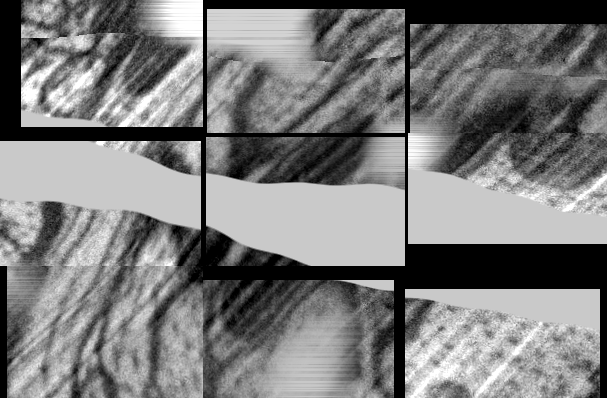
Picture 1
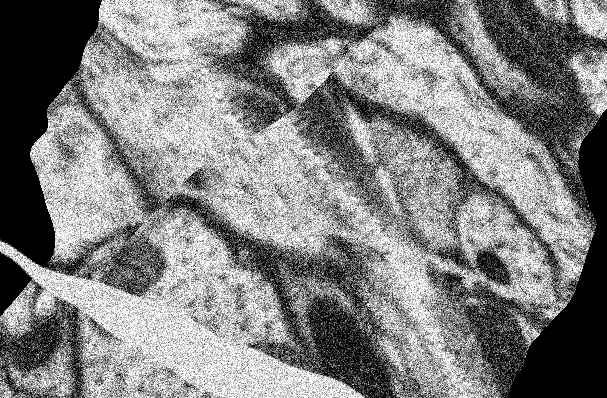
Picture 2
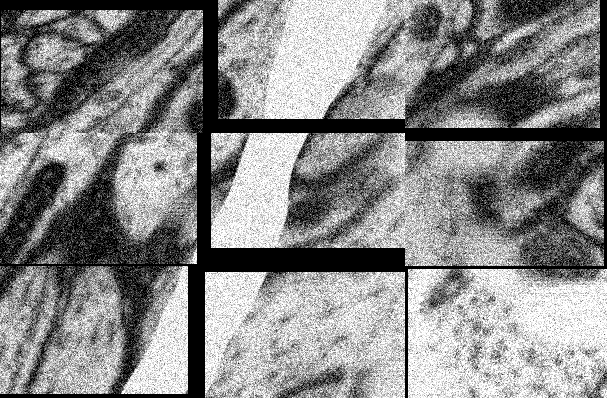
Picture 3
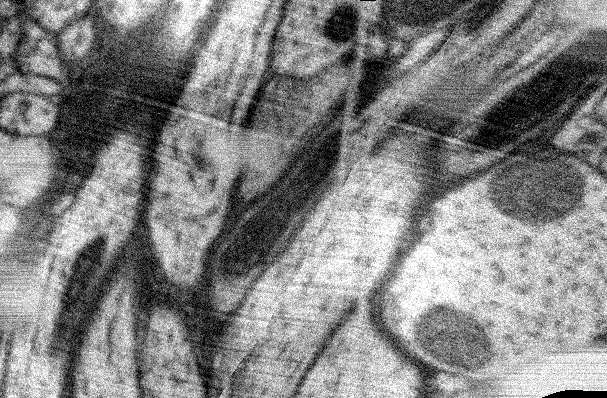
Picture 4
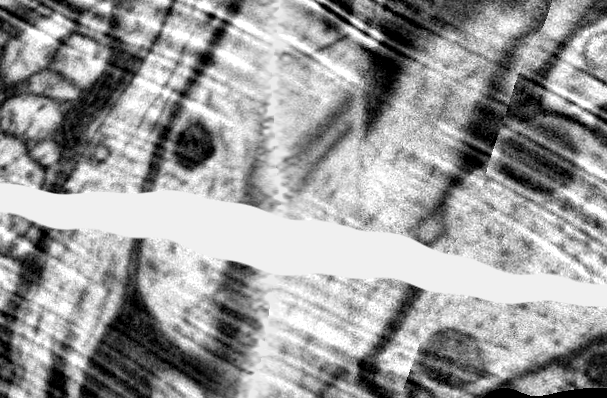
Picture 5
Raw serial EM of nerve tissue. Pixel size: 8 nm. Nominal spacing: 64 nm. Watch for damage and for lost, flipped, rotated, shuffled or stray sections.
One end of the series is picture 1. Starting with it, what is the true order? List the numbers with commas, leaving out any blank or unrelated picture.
1, 2, 4, 3, 5

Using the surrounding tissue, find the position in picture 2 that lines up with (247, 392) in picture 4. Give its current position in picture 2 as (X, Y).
(123, 76)

